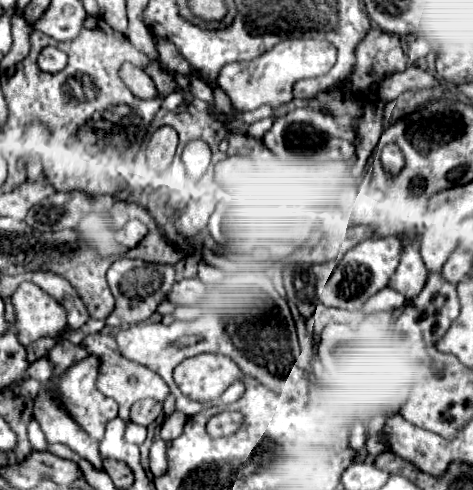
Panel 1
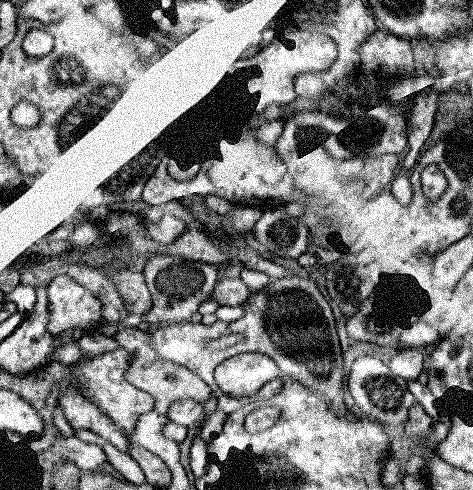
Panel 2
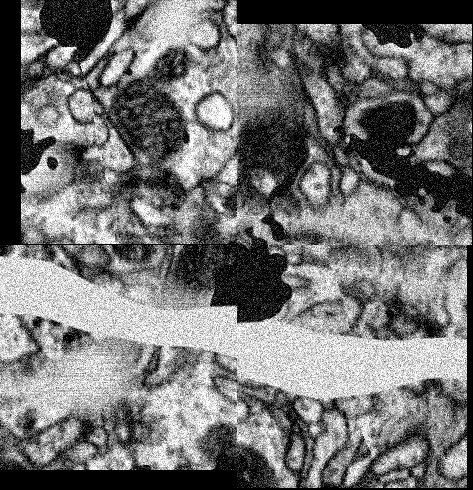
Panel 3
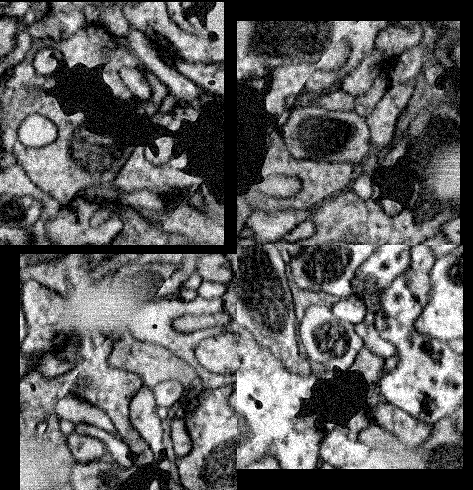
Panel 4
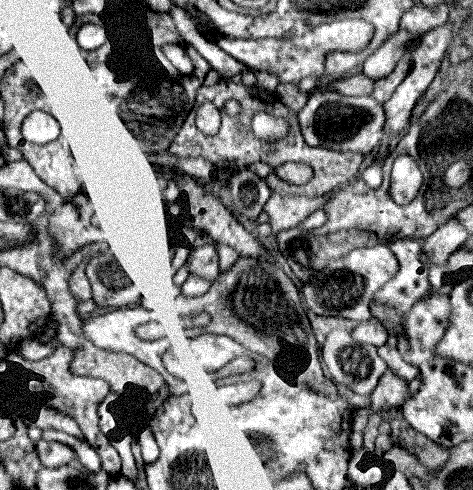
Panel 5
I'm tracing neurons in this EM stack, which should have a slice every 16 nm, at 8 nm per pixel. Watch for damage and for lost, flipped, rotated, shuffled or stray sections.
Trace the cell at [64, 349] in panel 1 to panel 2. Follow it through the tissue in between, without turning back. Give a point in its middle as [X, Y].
[94, 344]

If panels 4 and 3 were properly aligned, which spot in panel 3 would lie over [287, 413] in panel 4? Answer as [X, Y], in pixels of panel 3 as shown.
[167, 424]

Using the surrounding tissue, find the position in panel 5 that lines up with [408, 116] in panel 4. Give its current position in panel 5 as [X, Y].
[427, 101]

